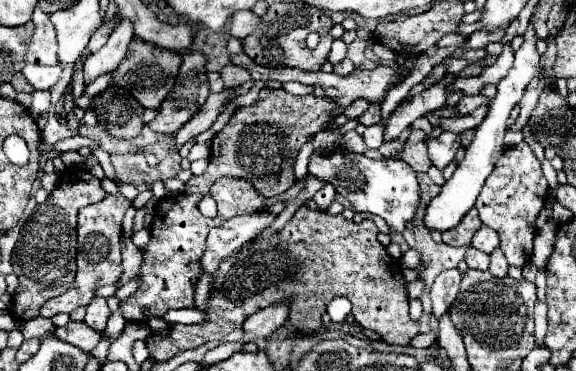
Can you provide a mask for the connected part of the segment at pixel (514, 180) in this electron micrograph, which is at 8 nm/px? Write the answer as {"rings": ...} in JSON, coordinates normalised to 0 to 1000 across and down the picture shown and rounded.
{"rings":[[[899,385],[875,402],[872,423],[861,434],[858,461],[844,482],[837,520],[826,536],[826,563],[833,596],[854,612],[868,633],[868,671],[875,677],[885,714],[906,720],[920,704],[924,644],[931,628],[931,585],[951,536],[951,499],[941,472],[938,434],[927,423],[917,385]]]}

